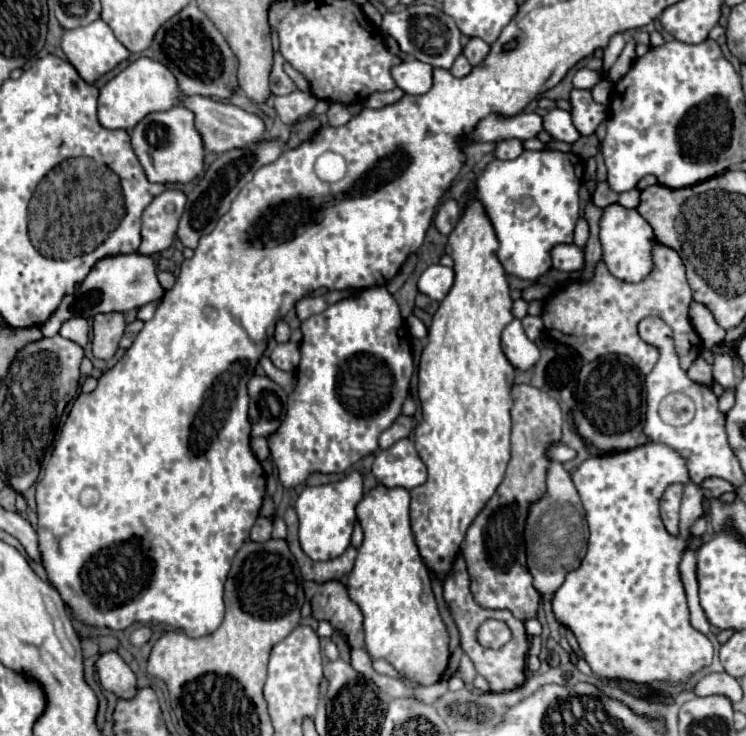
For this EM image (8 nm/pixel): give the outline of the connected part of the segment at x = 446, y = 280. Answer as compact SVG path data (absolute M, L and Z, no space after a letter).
M432 264L422 272L422 276L418 280L418 290L422 294L426 294L428 298L440 302L452 288L452 282L454 282L452 268L446 268L442 264Z

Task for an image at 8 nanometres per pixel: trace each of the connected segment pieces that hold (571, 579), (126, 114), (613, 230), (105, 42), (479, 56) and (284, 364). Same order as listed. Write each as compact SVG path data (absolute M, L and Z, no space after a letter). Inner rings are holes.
M654 442L624 452L588 458L572 474L572 480L586 510L590 540L580 568L570 572L554 594L552 608L556 620L574 632L578 646L584 652L584 660L590 664L592 672L602 678L624 678L632 682L666 680L672 684L684 682L688 676L708 666L714 656L710 640L690 626L686 594L678 574L678 564L690 540L690 526L704 516L704 494L700 486L690 480L686 462L672 448ZM674 482L684 484L678 536L666 532L658 510L664 488Z
M140 56L100 88L98 120L108 130L116 128L132 130L150 112L168 110L174 104L178 104L178 100L180 100L180 88L172 72L168 72L168 68L156 60Z
M620 204L606 206L600 222L600 244L602 244L602 262L606 264L612 276L626 282L640 282L650 274L654 232L636 210L626 210Z
M102 18L94 20L92 24L84 26L84 28L72 28L72 30L68 30L68 32L64 32L60 46L62 46L68 62L78 70L78 74L80 74L88 84L92 84L92 82L94 82L96 78L100 78L102 74L110 72L116 64L120 64L122 60L126 60L126 58L130 56L128 48L126 48L120 40L116 40L116 36L112 34L110 26L108 26Z
M470 38L462 54L468 58L468 62L470 62L472 66L478 66L478 64L484 62L484 58L488 56L488 52L490 52L490 46L488 46L484 40L480 40L480 38Z
M294 342L278 344L278 346L272 350L270 360L274 362L276 368L280 368L280 370L284 370L284 372L294 372L294 370L298 368L298 362L300 362L298 344L294 344Z

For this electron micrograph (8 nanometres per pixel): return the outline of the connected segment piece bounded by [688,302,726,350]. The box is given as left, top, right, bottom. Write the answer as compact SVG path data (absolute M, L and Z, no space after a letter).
M692 302L688 316L690 316L690 322L692 322L696 334L700 336L704 348L710 350L710 348L716 348L716 346L720 346L724 342L726 330L716 324L712 312L704 304Z

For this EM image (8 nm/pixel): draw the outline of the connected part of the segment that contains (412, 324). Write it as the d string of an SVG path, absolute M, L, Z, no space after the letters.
M414 314L406 320L406 326L408 326L408 330L410 330L416 338L420 338L420 340L428 336L428 328L426 328L426 324L424 324L418 316L414 316Z

